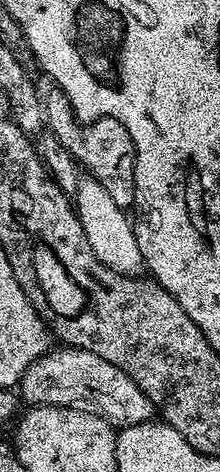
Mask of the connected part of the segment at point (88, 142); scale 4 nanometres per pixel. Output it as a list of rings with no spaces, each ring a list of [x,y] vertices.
[[[64,94],[45,96],[43,100],[43,118],[48,128],[75,162],[81,165],[92,178],[107,190],[111,199],[124,210],[130,209],[134,202],[134,144],[127,128],[117,119],[104,116],[90,124],[82,124],[73,112],[70,100]]]

